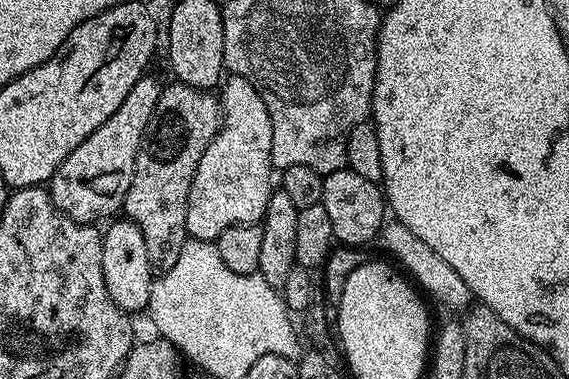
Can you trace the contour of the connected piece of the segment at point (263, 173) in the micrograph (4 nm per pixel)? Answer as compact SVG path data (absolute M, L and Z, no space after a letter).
M230 74L220 84L219 102L221 127L211 145L207 145L203 157L199 157L199 169L195 169L189 190L185 229L190 239L216 241L223 229L231 225L260 223L265 216L267 201L275 183L275 168L271 161L271 117L267 113L267 105L263 105L263 97L259 97L259 89L255 89L255 85L251 85L245 76Z

